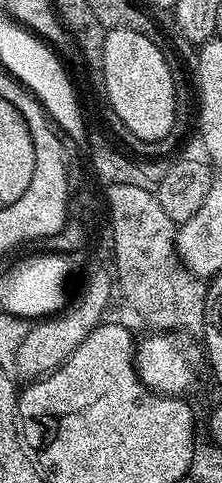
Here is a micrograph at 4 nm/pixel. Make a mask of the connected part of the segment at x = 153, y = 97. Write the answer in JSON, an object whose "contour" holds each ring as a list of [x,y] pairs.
{"contour":[[[111,29],[105,33],[103,42],[103,66],[99,73],[100,79],[105,79],[105,96],[113,107],[115,115],[121,119],[121,124],[137,140],[146,140],[153,144],[156,140],[165,142],[172,123],[176,118],[176,88],[175,74],[169,69],[167,56],[161,53],[162,45],[151,41],[143,34],[127,29]]]}

